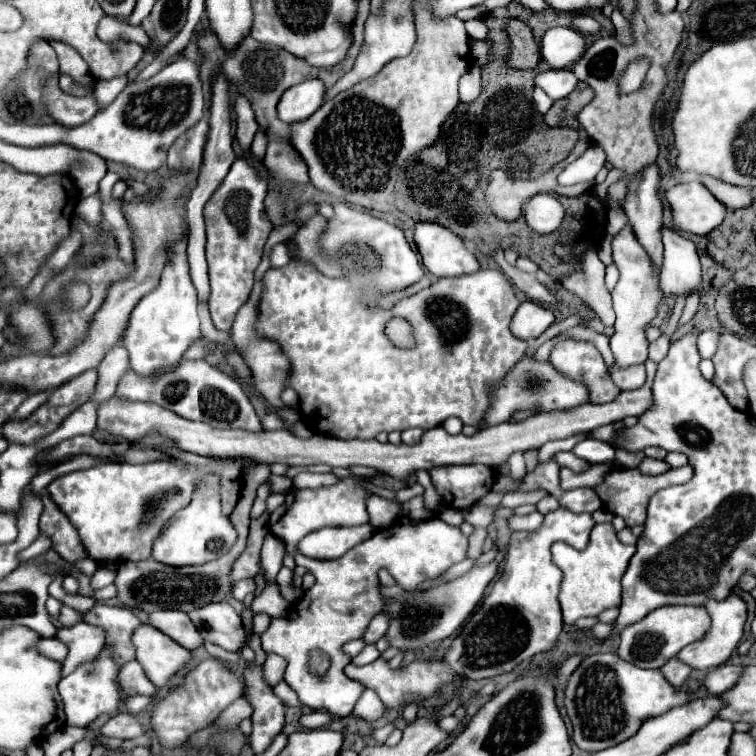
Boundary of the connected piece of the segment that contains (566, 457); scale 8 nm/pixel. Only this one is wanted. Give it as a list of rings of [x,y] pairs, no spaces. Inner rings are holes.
[[[557,452],[557,454],[553,456],[553,460],[555,460],[559,466],[567,466],[567,468],[571,468],[571,470],[583,470],[583,468],[589,466],[585,460],[577,458],[573,452]]]

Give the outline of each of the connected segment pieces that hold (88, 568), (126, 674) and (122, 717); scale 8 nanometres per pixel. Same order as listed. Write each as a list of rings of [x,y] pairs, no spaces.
[[[79,560],[79,562],[75,562],[75,564],[71,564],[75,570],[79,570],[79,572],[83,572],[85,576],[93,576],[95,574],[95,570],[97,570],[97,562],[95,560]]]
[[[131,660],[131,662],[127,662],[127,664],[121,666],[119,686],[121,686],[121,690],[123,690],[125,696],[133,696],[133,694],[153,696],[157,692],[157,688],[147,678],[147,674],[143,672],[143,668],[141,668],[141,664],[137,660]]]
[[[121,712],[117,716],[113,716],[105,726],[101,726],[99,730],[95,730],[97,736],[105,736],[105,738],[139,738],[145,734],[145,728],[139,724],[139,720],[133,714]]]

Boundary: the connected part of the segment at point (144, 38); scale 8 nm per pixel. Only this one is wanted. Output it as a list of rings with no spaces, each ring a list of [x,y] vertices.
[[[105,16],[99,22],[97,36],[105,42],[117,42],[121,40],[137,42],[143,46],[151,46],[151,40],[140,25],[132,26],[115,20],[111,16]]]

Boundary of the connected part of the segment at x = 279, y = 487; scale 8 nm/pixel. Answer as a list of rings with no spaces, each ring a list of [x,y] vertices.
[[[271,474],[265,482],[269,482],[273,494],[275,494],[275,492],[287,492],[287,490],[291,488],[291,480],[289,480],[289,478],[283,478],[283,476],[273,476],[273,474]]]

